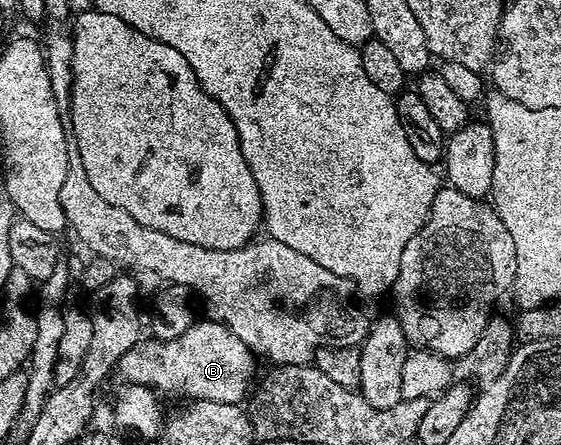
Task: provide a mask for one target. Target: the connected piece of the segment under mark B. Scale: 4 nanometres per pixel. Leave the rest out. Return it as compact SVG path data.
M208 317L202 320L202 323L201 320L193 322L178 335L161 339L146 338L127 349L116 365L116 374L121 374L126 379L124 382L134 388L152 388L162 396L186 395L189 401L206 399L240 404L254 382L254 352L231 328L214 323Z

